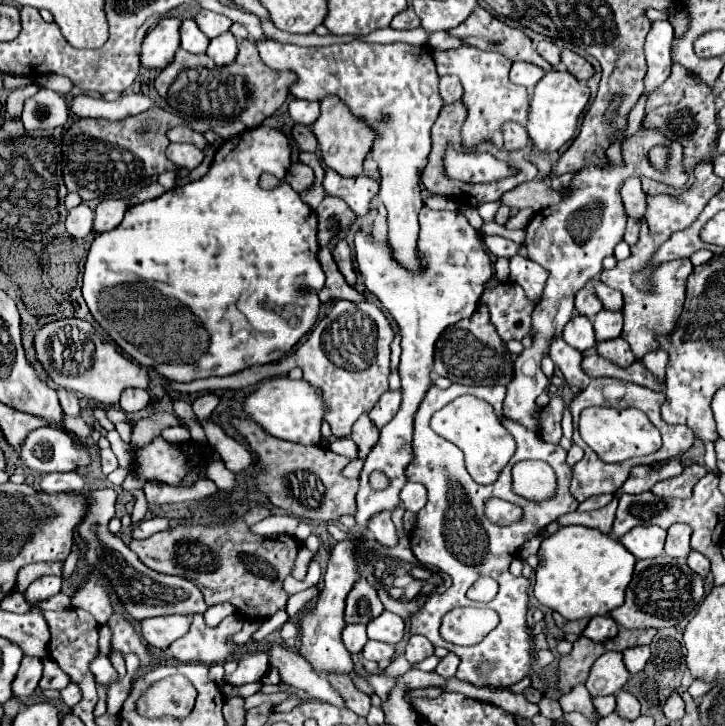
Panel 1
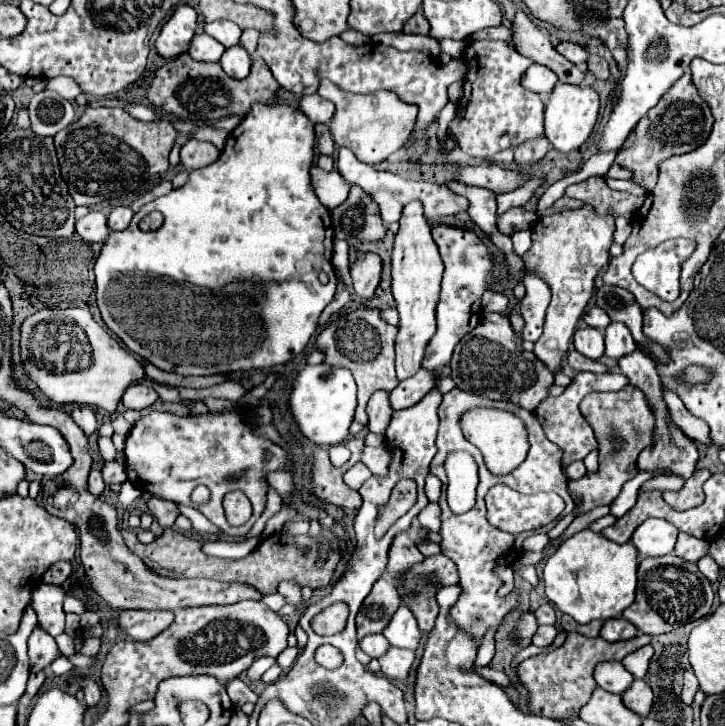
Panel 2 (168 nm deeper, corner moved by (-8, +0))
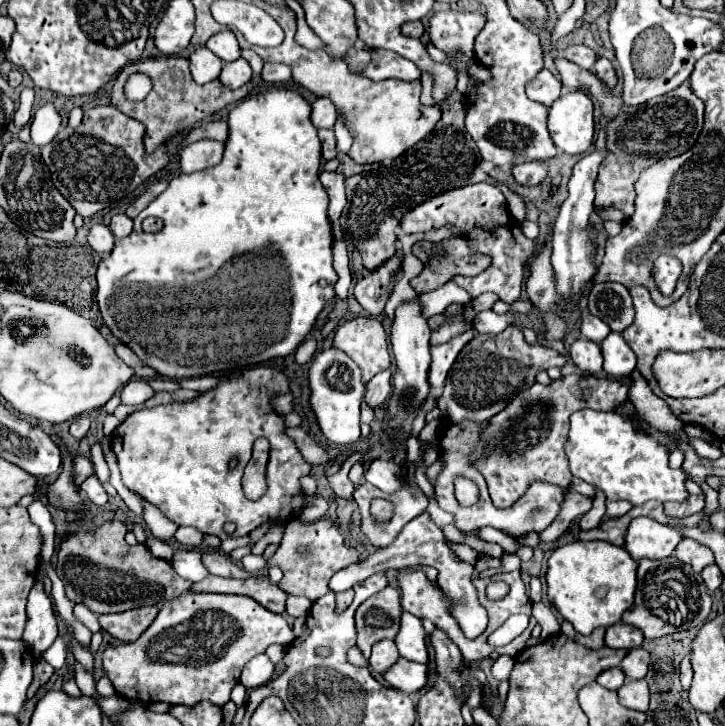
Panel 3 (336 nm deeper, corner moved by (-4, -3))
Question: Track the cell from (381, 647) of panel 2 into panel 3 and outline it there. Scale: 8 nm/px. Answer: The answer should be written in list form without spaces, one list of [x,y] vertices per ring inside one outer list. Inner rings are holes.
[[[380,641],[376,643],[376,647],[372,647],[372,655],[370,655],[370,667],[376,673],[384,673],[388,667],[392,667],[392,663],[396,663],[398,659],[398,649],[394,645],[394,641]]]

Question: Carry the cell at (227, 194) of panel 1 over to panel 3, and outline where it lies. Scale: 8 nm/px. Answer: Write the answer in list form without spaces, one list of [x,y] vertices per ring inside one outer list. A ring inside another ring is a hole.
[[[272,89],[272,91],[266,91],[266,93],[260,93],[260,95],[256,95],[256,99],[254,99],[254,97],[250,97],[250,99],[244,99],[244,101],[240,101],[240,103],[238,103],[238,105],[236,105],[236,107],[234,107],[234,109],[232,109],[232,111],[230,111],[230,115],[228,115],[228,127],[230,127],[230,133],[228,133],[228,141],[226,141],[226,149],[224,149],[224,157],[222,157],[222,161],[220,161],[220,163],[218,163],[218,165],[214,165],[214,167],[210,167],[210,169],[204,169],[204,171],[198,171],[198,173],[190,173],[190,175],[184,175],[184,173],[180,173],[180,175],[178,175],[178,177],[174,177],[174,179],[172,179],[172,181],[170,181],[170,185],[168,185],[168,189],[166,189],[166,191],[164,191],[164,193],[162,193],[162,195],[160,195],[160,197],[156,197],[156,199],[154,199],[154,201],[152,201],[152,203],[150,203],[150,205],[148,205],[148,207],[146,207],[146,209],[144,209],[144,211],[142,211],[142,213],[140,213],[140,215],[138,215],[138,217],[136,217],[136,219],[134,219],[134,229],[132,229],[132,233],[130,233],[130,235],[128,235],[128,237],[124,237],[124,239],[116,239],[116,243],[114,243],[114,249],[112,249],[112,253],[110,253],[110,255],[108,255],[108,257],[106,257],[106,259],[102,259],[102,261],[100,261],[100,265],[98,265],[98,271],[96,271],[96,279],[100,279],[100,283],[98,283],[98,295],[96,295],[96,299],[98,299],[98,305],[100,305],[100,313],[102,313],[102,319],[104,319],[104,323],[106,323],[106,327],[108,327],[108,329],[110,329],[110,333],[112,333],[112,335],[114,335],[114,337],[116,337],[116,339],[120,339],[120,341],[122,341],[122,343],[126,343],[126,345],[128,345],[128,347],[130,347],[130,349],[132,349],[132,351],[134,351],[134,353],[136,353],[136,355],[138,355],[138,357],[140,357],[140,359],[142,359],[142,361],[144,361],[144,363],[146,363],[146,365],[148,365],[148,367],[152,367],[152,369],[154,369],[154,371],[158,371],[158,373],[160,373],[160,375],[164,375],[164,377],[172,377],[172,379],[190,379],[190,377],[204,377],[204,375],[218,375],[218,373],[230,373],[230,371],[238,371],[238,369],[248,369],[248,367],[252,367],[252,365],[258,365],[258,363],[266,363],[266,361],[272,361],[272,359],[280,359],[280,357],[286,357],[286,355],[290,355],[290,353],[294,353],[294,351],[296,351],[296,349],[298,349],[298,343],[302,343],[302,341],[304,341],[304,339],[306,339],[306,335],[308,335],[308,333],[310,333],[310,331],[312,331],[312,325],[314,325],[314,321],[316,321],[316,317],[318,317],[318,313],[320,313],[320,311],[322,311],[322,307],[324,307],[324,303],[326,303],[326,301],[330,301],[330,299],[332,299],[332,297],[334,297],[334,283],[336,283],[336,279],[338,279],[338,277],[336,277],[336,271],[334,271],[334,269],[332,269],[332,225],[330,225],[330,221],[328,221],[328,215],[326,215],[326,207],[328,207],[328,195],[326,195],[326,191],[324,191],[324,187],[322,187],[322,185],[320,185],[320,181],[318,181],[318,169],[320,169],[320,141],[318,141],[318,137],[316,137],[316,127],[314,127],[314,125],[312,125],[312,123],[310,123],[310,103],[308,103],[308,101],[306,101],[306,99],[302,99],[302,97],[300,97],[300,95],[298,95],[298,93],[296,93],[296,91],[290,91],[290,89]],[[286,203],[290,203],[290,205],[286,205]],[[300,203],[302,203],[302,207],[300,207]],[[288,207],[290,207],[290,209],[288,209]],[[298,207],[300,207],[300,209],[298,209]],[[240,209],[242,209],[242,213],[234,213],[234,211],[240,211]],[[150,216],[154,216],[154,217],[160,217],[160,219],[168,219],[168,223],[164,223],[164,227],[162,227],[162,231],[158,231],[158,233],[152,233],[152,235],[150,235],[150,233],[144,233],[144,231],[142,231],[142,227],[140,227],[140,223],[142,223],[142,221],[144,221],[144,219],[146,219],[146,217],[150,217]],[[264,249],[272,249],[272,253],[270,253],[270,251],[264,251]],[[260,251],[262,251],[262,255],[246,255],[246,253],[260,253]],[[274,251],[276,251],[276,253],[278,253],[278,255],[276,255],[276,253],[274,253]],[[236,255],[246,255],[246,257],[244,257],[244,261],[232,261],[232,263],[230,263],[230,265],[224,265],[224,263],[228,263],[228,261],[230,261],[230,259],[234,259],[234,257],[236,257]],[[282,259],[284,259],[284,263],[286,263],[286,271],[288,271],[288,275],[290,275],[290,279],[292,279],[292,287],[290,287],[290,279],[288,279],[288,275],[286,275],[286,271],[284,271],[284,267],[282,267]],[[212,265],[214,265],[214,267],[220,267],[220,265],[224,265],[224,267],[220,267],[220,269],[216,269],[216,271],[210,271],[210,269],[206,269],[206,267],[212,267]],[[136,267],[137,267],[137,269],[136,269]],[[200,269],[202,269],[202,271],[200,271]],[[171,270],[175,270],[175,272],[176,272],[176,271],[178,271],[178,275],[170,275],[170,271],[171,271]],[[182,271],[184,271],[184,273],[182,273]],[[192,271],[196,271],[196,273],[192,273]],[[122,277],[124,277],[124,279],[122,279]],[[272,303],[274,303],[274,305],[272,305]],[[260,353],[262,353],[262,361],[258,361],[258,357],[260,357]]]

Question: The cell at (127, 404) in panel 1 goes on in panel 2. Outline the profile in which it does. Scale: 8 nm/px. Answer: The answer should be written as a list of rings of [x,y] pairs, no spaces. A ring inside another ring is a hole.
[[[130,386],[124,396],[122,396],[122,404],[124,408],[132,408],[132,410],[142,410],[152,406],[158,400],[158,394],[148,388],[148,386]]]

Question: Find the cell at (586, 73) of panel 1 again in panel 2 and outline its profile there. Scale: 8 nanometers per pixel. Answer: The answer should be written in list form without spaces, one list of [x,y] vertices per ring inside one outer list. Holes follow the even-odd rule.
[[[590,54],[588,58],[588,70],[598,78],[598,80],[608,80],[610,78],[610,70],[608,70],[608,62],[596,54]]]

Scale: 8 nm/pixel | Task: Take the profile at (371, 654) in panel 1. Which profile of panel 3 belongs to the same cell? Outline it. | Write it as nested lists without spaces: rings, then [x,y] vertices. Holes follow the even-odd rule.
[[[400,657],[388,671],[382,673],[382,677],[390,687],[394,687],[398,691],[416,693],[416,691],[426,687],[426,681],[428,681],[426,671],[428,671],[426,665]]]

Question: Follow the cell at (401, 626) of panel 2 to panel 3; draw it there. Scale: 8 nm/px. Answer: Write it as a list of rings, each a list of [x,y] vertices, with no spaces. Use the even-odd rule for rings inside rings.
[[[402,613],[400,619],[400,631],[394,639],[400,655],[408,661],[418,661],[418,663],[428,663],[428,653],[426,653],[426,633],[422,627],[422,621],[410,613]]]

